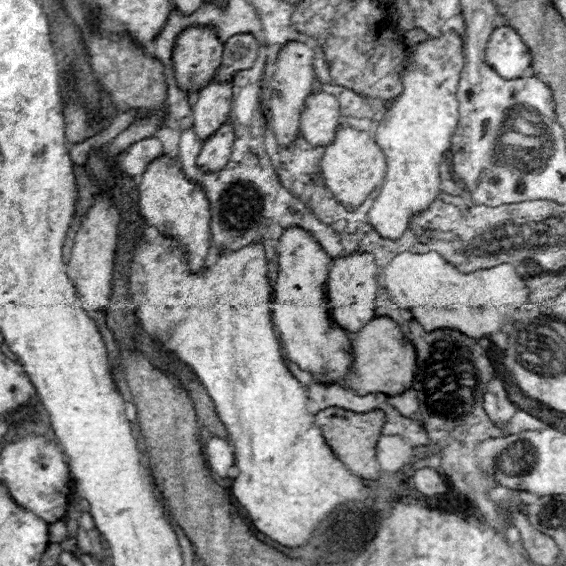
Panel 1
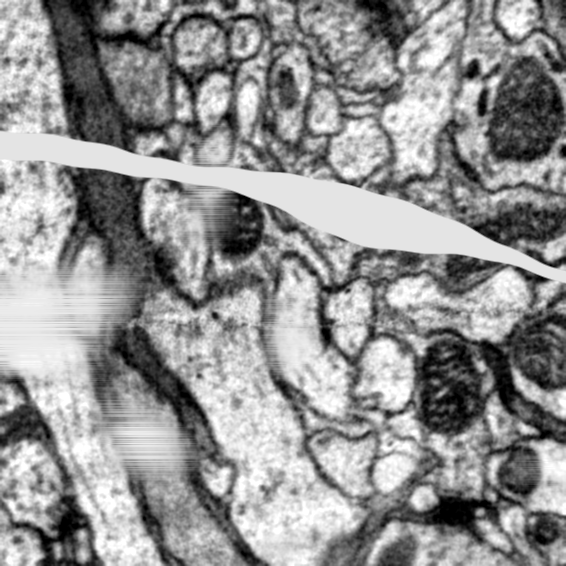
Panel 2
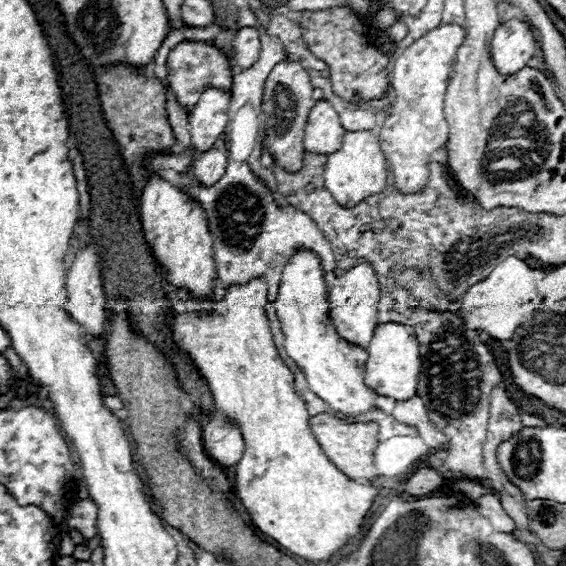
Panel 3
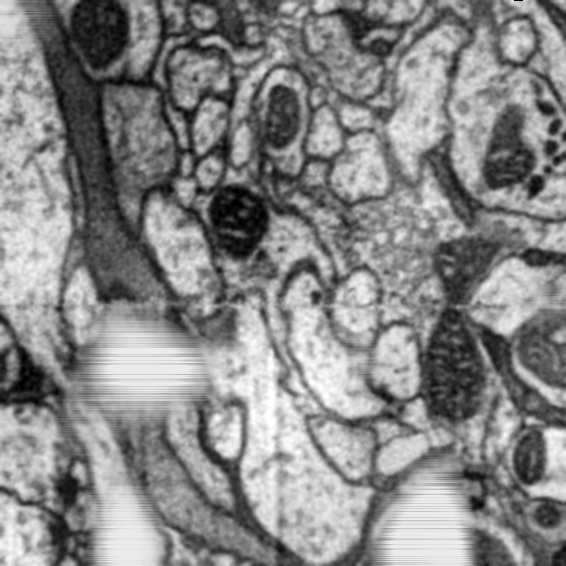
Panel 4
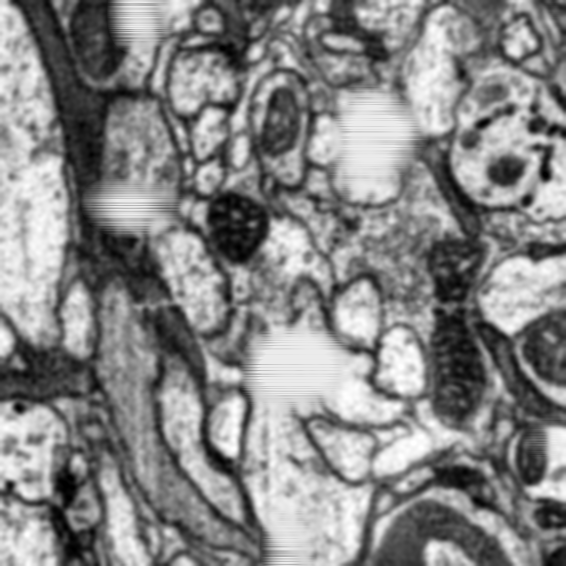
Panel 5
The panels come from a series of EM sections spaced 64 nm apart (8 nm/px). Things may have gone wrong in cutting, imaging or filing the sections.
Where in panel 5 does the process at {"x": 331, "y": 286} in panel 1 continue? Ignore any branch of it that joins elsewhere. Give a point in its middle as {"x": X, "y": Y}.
{"x": 356, "y": 315}

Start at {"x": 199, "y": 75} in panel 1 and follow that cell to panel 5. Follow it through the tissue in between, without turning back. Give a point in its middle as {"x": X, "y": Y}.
{"x": 202, "y": 76}

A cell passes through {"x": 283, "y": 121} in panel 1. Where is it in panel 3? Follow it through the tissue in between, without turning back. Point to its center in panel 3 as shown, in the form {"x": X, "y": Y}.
{"x": 287, "y": 101}

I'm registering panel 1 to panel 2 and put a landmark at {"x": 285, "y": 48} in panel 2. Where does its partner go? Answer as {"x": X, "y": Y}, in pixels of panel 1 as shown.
{"x": 283, "y": 56}

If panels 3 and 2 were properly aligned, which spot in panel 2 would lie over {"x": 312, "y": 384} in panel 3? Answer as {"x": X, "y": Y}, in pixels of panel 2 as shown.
{"x": 307, "y": 406}

